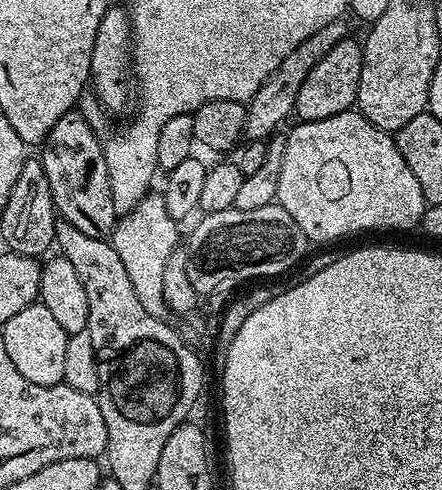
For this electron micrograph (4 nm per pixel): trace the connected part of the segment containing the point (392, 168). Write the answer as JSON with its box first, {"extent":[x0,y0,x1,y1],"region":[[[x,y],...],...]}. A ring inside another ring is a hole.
{"extent":[276,109,425,243],"region":[[[359,109],[338,112],[338,116],[326,116],[326,120],[295,123],[284,143],[286,152],[282,156],[282,173],[278,176],[276,202],[290,212],[294,224],[302,228],[309,243],[336,242],[363,230],[408,230],[419,227],[424,214],[425,200],[422,187],[414,172],[402,160],[395,137],[389,131],[378,128],[366,120]]]}

